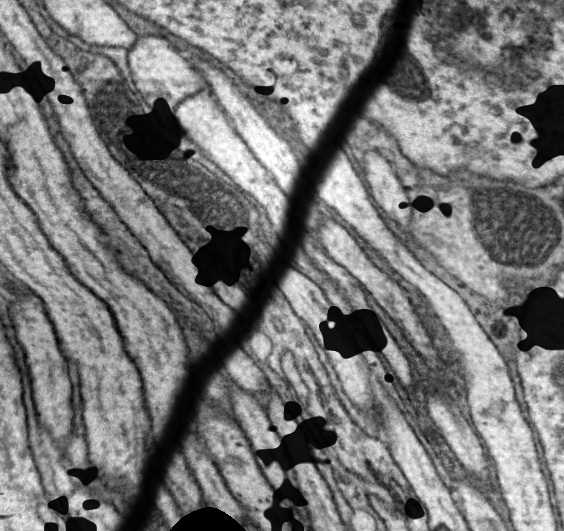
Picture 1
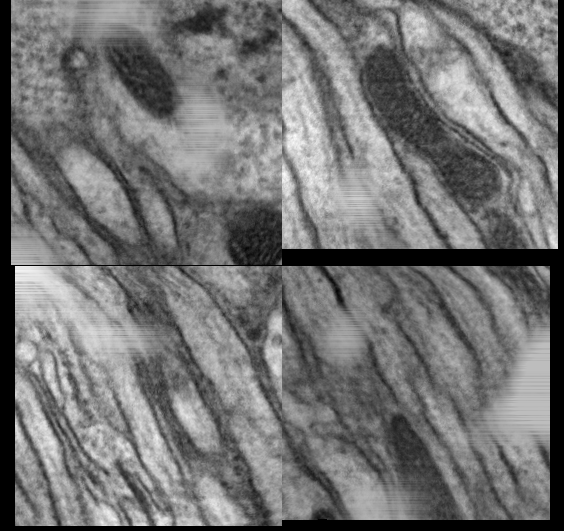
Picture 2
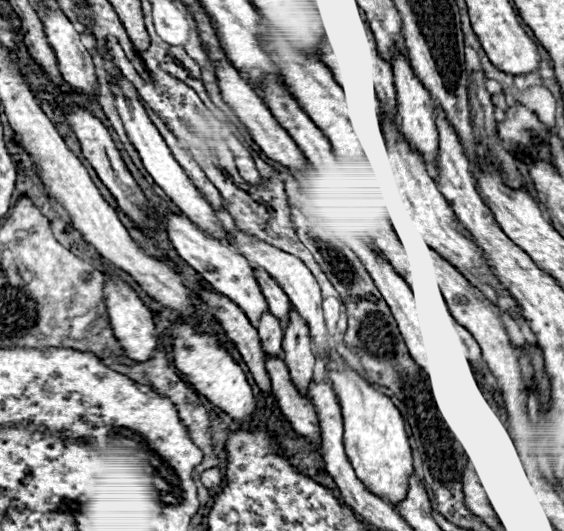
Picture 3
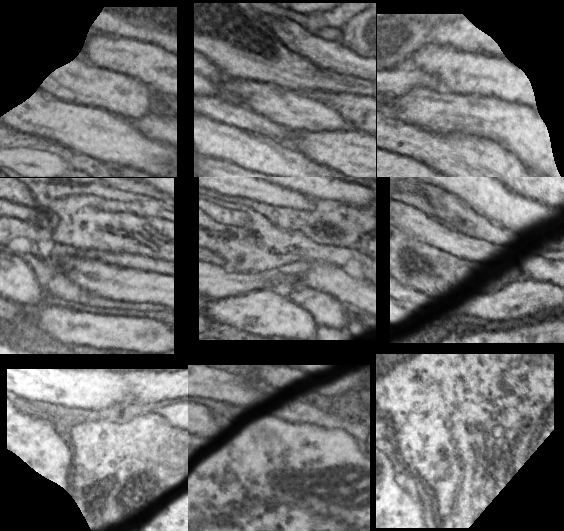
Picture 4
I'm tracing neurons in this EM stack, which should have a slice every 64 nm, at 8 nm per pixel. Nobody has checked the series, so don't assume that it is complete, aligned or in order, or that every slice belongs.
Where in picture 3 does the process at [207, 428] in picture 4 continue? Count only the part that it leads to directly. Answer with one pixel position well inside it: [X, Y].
[131, 319]

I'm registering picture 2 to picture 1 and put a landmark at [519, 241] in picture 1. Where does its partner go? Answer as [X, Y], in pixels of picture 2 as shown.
[258, 246]

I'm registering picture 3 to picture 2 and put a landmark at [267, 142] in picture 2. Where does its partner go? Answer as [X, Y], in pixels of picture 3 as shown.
[1, 404]

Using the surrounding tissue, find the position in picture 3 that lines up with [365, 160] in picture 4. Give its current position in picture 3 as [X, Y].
[433, 227]

